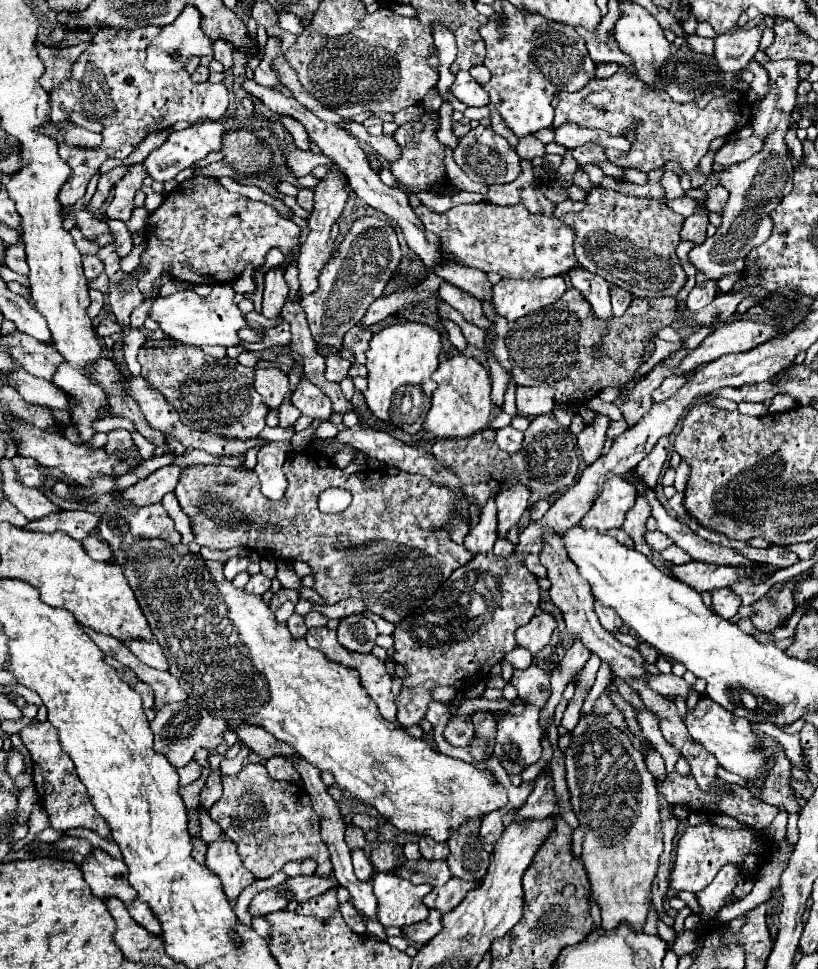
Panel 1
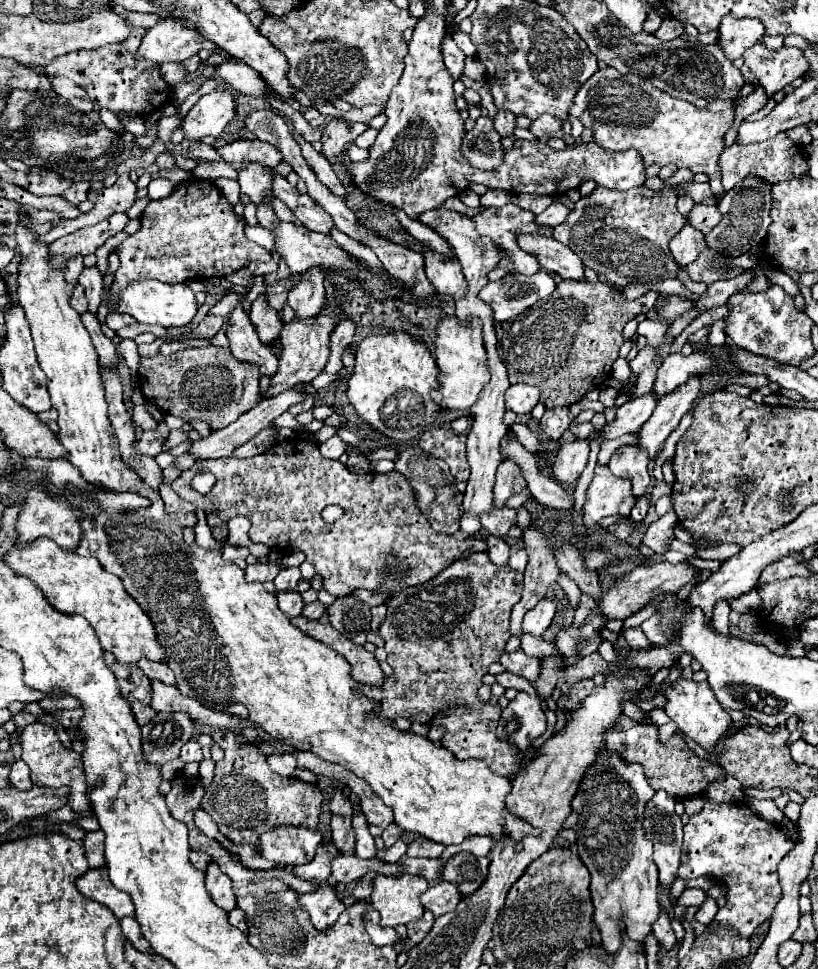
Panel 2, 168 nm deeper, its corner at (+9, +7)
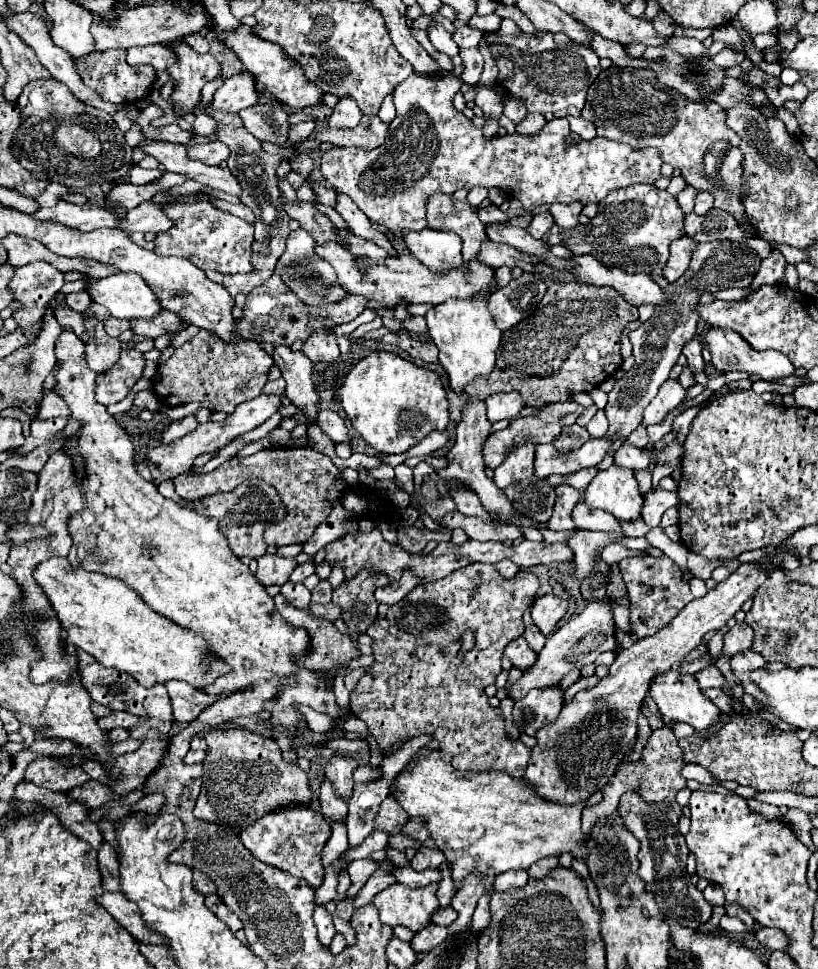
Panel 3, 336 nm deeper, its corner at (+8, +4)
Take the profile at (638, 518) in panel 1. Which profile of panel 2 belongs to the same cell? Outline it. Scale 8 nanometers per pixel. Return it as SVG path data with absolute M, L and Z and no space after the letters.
M636 445L620 447L612 455L608 467L616 477L632 481L632 493L636 499L642 499L646 495L650 475L648 475L648 455L644 453L644 449L636 449Z

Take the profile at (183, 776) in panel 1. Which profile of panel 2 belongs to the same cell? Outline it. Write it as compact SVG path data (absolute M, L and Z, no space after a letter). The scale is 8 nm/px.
M190 739L184 747L182 747L182 751L180 751L180 759L184 761L184 763L190 763L190 761L202 761L204 757L202 757L202 749L200 749L200 745L198 745L198 741L196 739Z

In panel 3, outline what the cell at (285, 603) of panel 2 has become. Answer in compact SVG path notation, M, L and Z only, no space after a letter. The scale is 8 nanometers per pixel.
M285 584L281 588L281 592L287 596L287 600L293 604L293 606L299 606L299 608L307 608L309 602L311 602L311 592L303 586L303 584Z

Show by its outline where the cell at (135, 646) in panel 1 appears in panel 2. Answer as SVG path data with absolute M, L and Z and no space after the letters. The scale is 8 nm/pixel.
M140 659L136 663L150 679L158 679L158 681L164 681L164 683L172 683L174 685L174 673L168 669L166 663L162 661L150 661L150 659Z

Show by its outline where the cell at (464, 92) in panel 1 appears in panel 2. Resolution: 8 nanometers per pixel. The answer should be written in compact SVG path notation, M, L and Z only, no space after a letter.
M446 35L446 39L444 39L444 65L454 81L458 81L464 73L464 59L466 59L466 55L456 47L452 37Z

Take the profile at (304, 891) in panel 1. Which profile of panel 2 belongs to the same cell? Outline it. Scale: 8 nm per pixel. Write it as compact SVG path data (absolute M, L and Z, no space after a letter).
M336 855L330 865L332 865L332 877L338 883L346 883L346 885L352 883L352 881L356 881L356 879L360 879L368 871L376 871L376 873L384 873L384 875L402 875L398 867L384 865L378 857L360 859L356 855L350 855L350 857L344 857L344 855L338 857Z

